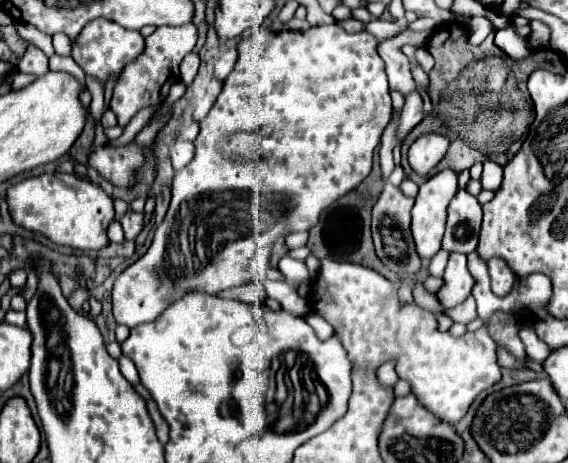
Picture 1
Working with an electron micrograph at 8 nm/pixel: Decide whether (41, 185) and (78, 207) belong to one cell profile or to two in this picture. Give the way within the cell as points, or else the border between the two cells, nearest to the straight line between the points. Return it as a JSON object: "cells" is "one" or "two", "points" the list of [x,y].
{"cells":"one","points":[[56,199]]}

